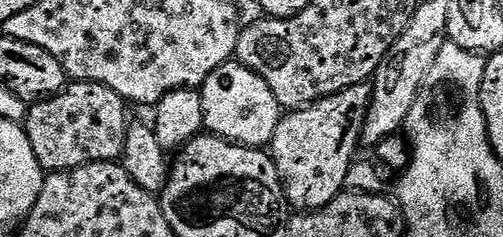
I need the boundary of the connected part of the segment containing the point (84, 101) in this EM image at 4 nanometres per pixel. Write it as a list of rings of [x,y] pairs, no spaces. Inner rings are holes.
[[[69,82],[63,91],[41,103],[29,106],[28,118],[22,126],[28,132],[28,140],[45,172],[73,171],[91,163],[114,163],[123,156],[124,146],[130,134],[128,128],[129,104],[114,89],[101,83]]]

